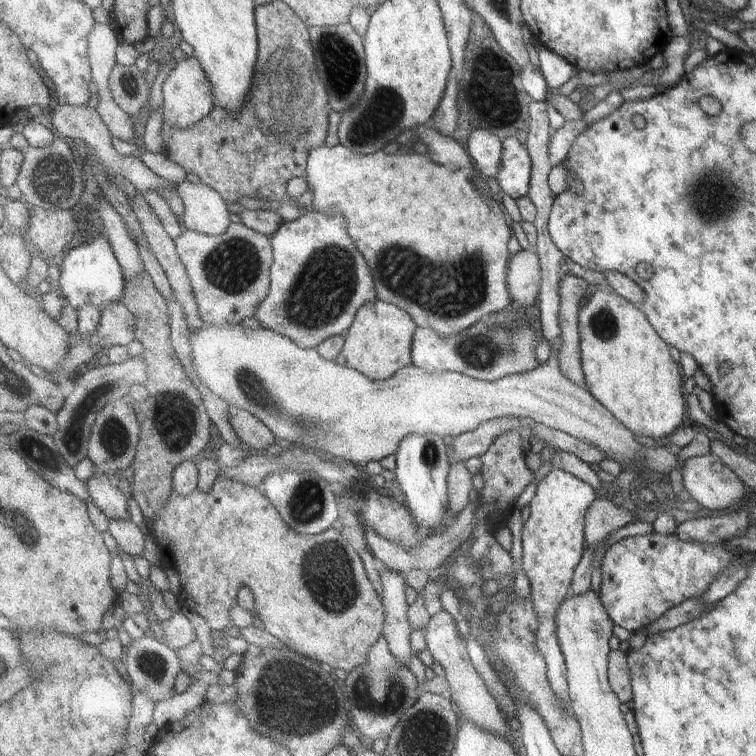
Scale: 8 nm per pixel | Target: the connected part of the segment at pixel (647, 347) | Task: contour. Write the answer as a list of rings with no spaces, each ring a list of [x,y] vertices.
[[[594,288],[581,309],[579,330],[587,390],[635,436],[666,441],[671,432],[683,422],[683,412],[686,411],[685,393],[677,364],[667,352],[669,348],[666,341],[654,331],[641,308],[606,288]]]

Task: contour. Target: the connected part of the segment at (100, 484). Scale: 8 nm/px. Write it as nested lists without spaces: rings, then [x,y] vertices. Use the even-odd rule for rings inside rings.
[[[98,472],[86,484],[94,504],[107,519],[131,520],[131,514],[127,508],[129,495],[123,494],[110,476]]]

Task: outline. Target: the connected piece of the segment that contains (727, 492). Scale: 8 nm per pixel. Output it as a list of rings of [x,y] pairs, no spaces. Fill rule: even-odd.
[[[713,453],[690,457],[683,462],[684,464],[679,468],[682,474],[682,486],[685,487],[690,498],[693,498],[695,502],[701,504],[702,508],[716,513],[727,512],[744,506],[744,500],[742,499],[744,495],[744,483],[742,483],[736,477],[736,474],[731,472],[729,467],[725,466]]]

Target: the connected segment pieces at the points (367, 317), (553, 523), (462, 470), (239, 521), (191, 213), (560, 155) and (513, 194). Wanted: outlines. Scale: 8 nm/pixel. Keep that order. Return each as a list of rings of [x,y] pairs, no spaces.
[[[378,298],[359,309],[346,335],[341,361],[349,368],[358,369],[371,380],[387,380],[398,370],[413,365],[412,343],[418,327],[408,312]]]
[[[553,467],[551,472],[543,477],[537,485],[537,491],[528,506],[522,530],[523,555],[521,566],[526,578],[529,580],[529,598],[533,601],[535,612],[538,614],[538,647],[545,657],[551,686],[558,697],[566,703],[571,702],[571,695],[570,685],[568,684],[568,668],[559,644],[558,610],[566,598],[574,595],[572,589],[574,574],[586,550],[586,514],[598,497],[593,489],[590,484],[584,483],[574,474]]]
[[[464,462],[452,464],[447,478],[447,490],[450,496],[450,515],[446,517],[444,528],[447,528],[460,512],[463,512],[469,502],[471,490],[475,489],[472,474],[467,470]]]
[[[219,480],[215,481],[215,486],[209,494],[195,491],[191,496],[183,498],[179,494],[171,497],[170,503],[159,511],[157,519],[153,519],[147,523],[150,534],[154,537],[157,548],[161,553],[161,568],[169,578],[170,590],[180,600],[183,608],[187,607],[199,613],[208,622],[208,626],[217,632],[223,632],[227,628],[233,626],[231,620],[231,610],[238,606],[237,594],[243,586],[248,586],[255,596],[255,608],[257,608],[258,617],[264,624],[267,632],[270,632],[280,640],[287,649],[297,651],[299,654],[307,658],[319,661],[331,671],[339,668],[344,670],[347,675],[353,672],[357,666],[363,666],[369,660],[369,650],[379,642],[383,635],[383,628],[386,624],[386,613],[383,608],[382,598],[378,590],[374,586],[374,582],[369,580],[367,572],[365,572],[365,564],[361,560],[361,556],[357,554],[357,550],[351,546],[351,542],[341,534],[338,530],[329,528],[325,532],[318,535],[300,535],[295,530],[291,530],[285,522],[280,519],[278,508],[263,494],[261,489],[237,482],[237,480]]]
[[[185,181],[177,184],[178,193],[181,195],[185,205],[184,223],[187,229],[199,231],[209,236],[219,236],[229,230],[231,222],[231,212],[227,208],[227,202],[214,188],[203,182],[192,184]]]
[[[584,119],[566,121],[561,129],[554,132],[549,145],[552,168],[567,160],[575,142],[589,131],[594,124],[594,122],[585,122]]]
[[[507,137],[502,140],[504,146],[502,169],[496,176],[501,194],[508,194],[515,201],[527,197],[530,191],[532,179],[532,158],[529,148],[515,137]]]

